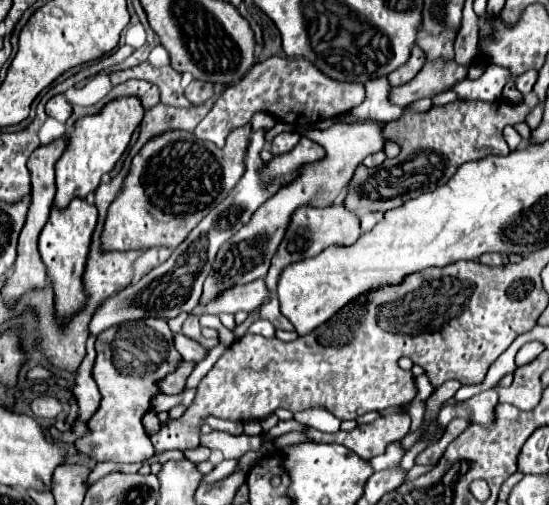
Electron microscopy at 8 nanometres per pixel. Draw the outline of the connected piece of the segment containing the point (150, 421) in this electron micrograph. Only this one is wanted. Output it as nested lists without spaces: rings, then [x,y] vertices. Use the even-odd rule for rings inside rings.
[[[149,412],[149,414],[145,414],[145,418],[143,418],[143,426],[145,426],[147,434],[153,436],[153,434],[157,434],[157,430],[161,430],[163,424],[159,422],[159,418],[157,418],[155,412]]]

